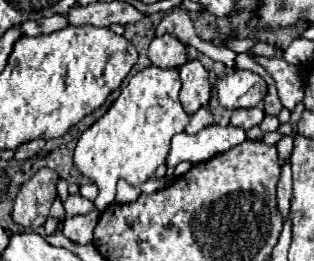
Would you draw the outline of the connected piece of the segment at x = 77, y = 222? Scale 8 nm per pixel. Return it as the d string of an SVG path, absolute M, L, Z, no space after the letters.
M98 209L86 213L86 215L68 217L68 219L64 221L62 233L64 233L70 241L74 241L74 243L78 243L78 245L88 245L88 243L92 243L92 239L94 239L92 231L94 231L94 227L96 227L96 223L98 223L98 217L100 217L100 211L98 211Z

